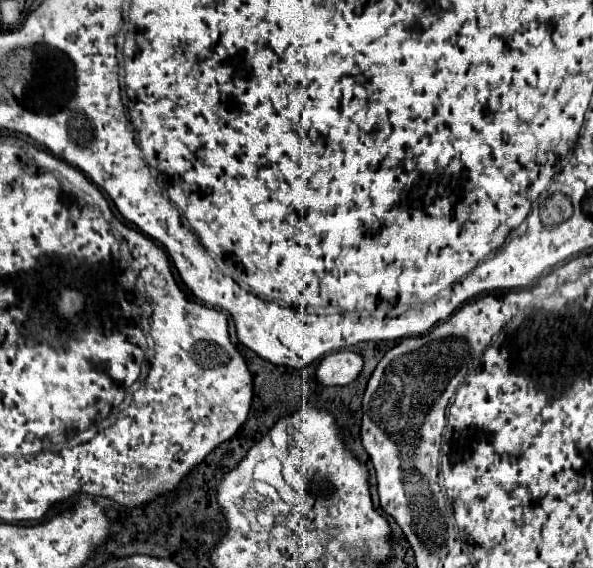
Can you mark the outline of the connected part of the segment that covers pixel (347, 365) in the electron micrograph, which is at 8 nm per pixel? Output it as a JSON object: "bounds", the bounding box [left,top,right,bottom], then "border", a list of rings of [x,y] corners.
{"bounds":[317,350,363,386],"border":[[[341,350],[321,360],[317,368],[317,380],[325,386],[351,384],[363,370],[363,358],[355,352]]]}

